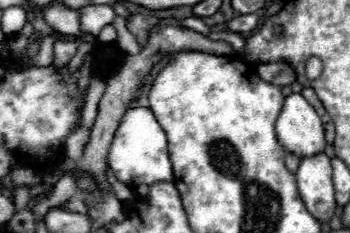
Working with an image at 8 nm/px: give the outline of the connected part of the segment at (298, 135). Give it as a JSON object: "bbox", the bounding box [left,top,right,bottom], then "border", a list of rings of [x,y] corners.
{"bbox":[276,93,326,159],"border":[[[300,93],[286,97],[282,113],[276,121],[276,135],[282,149],[300,159],[304,155],[322,153],[326,147],[322,121]]]}

